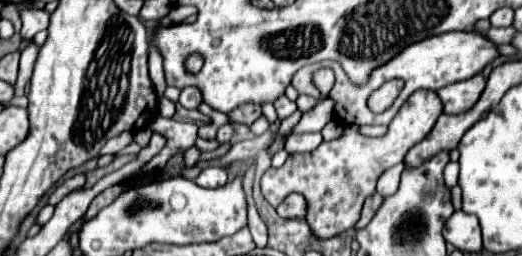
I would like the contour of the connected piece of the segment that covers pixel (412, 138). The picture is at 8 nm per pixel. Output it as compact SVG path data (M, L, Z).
M413 92L391 120L389 132L383 138L367 138L357 132L357 126L345 126L341 138L321 142L319 148L307 154L289 154L281 168L269 168L261 178L261 192L273 208L293 192L303 194L308 205L306 219L313 234L320 239L333 238L357 224L363 200L375 192L379 174L403 162L409 148L431 132L441 112L443 104L437 92Z

